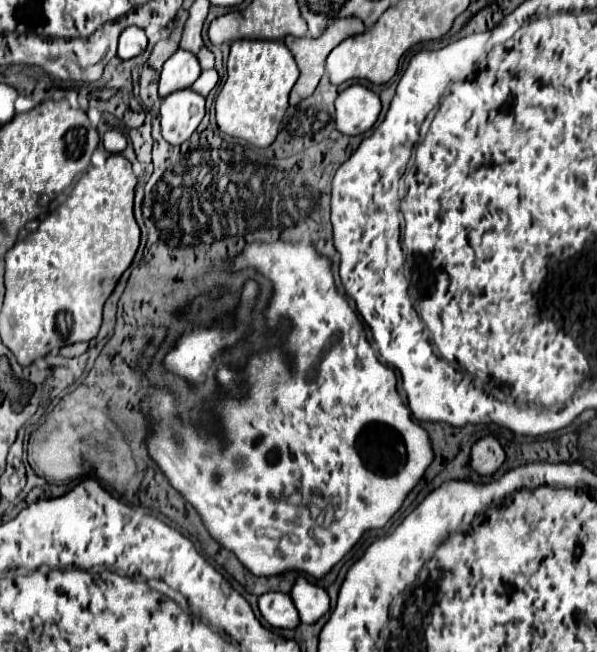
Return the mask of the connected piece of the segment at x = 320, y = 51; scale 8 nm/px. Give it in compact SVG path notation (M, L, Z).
M343 18L343 20L335 20L331 26L327 26L325 32L323 32L319 38L309 38L309 36L295 38L295 36L287 36L287 38L283 40L283 42L287 44L287 48L291 50L291 54L295 56L297 66L299 66L299 72L301 72L297 84L295 84L293 90L291 90L291 100L289 100L291 106L297 106L301 100L309 98L309 96L315 92L315 88L317 88L317 84L319 84L319 80L321 80L323 72L325 72L325 58L329 56L329 52L331 52L337 44L341 44L345 38L355 36L355 34L361 34L363 30L365 30L365 26L363 26L363 22L361 22L359 18Z

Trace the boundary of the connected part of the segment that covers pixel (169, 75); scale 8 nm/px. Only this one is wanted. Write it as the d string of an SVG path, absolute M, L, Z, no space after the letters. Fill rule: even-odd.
M177 50L163 66L159 78L159 96L165 98L173 90L189 88L201 74L201 66L195 56L187 54L185 50Z

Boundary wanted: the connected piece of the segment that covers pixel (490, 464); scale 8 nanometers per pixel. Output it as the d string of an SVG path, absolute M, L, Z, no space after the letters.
M483 436L471 448L471 466L479 474L493 474L505 460L505 452L495 436Z

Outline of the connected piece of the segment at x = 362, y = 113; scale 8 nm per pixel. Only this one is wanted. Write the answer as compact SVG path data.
M361 84L345 88L335 100L335 122L341 134L357 136L373 128L381 112L381 100L375 92Z

